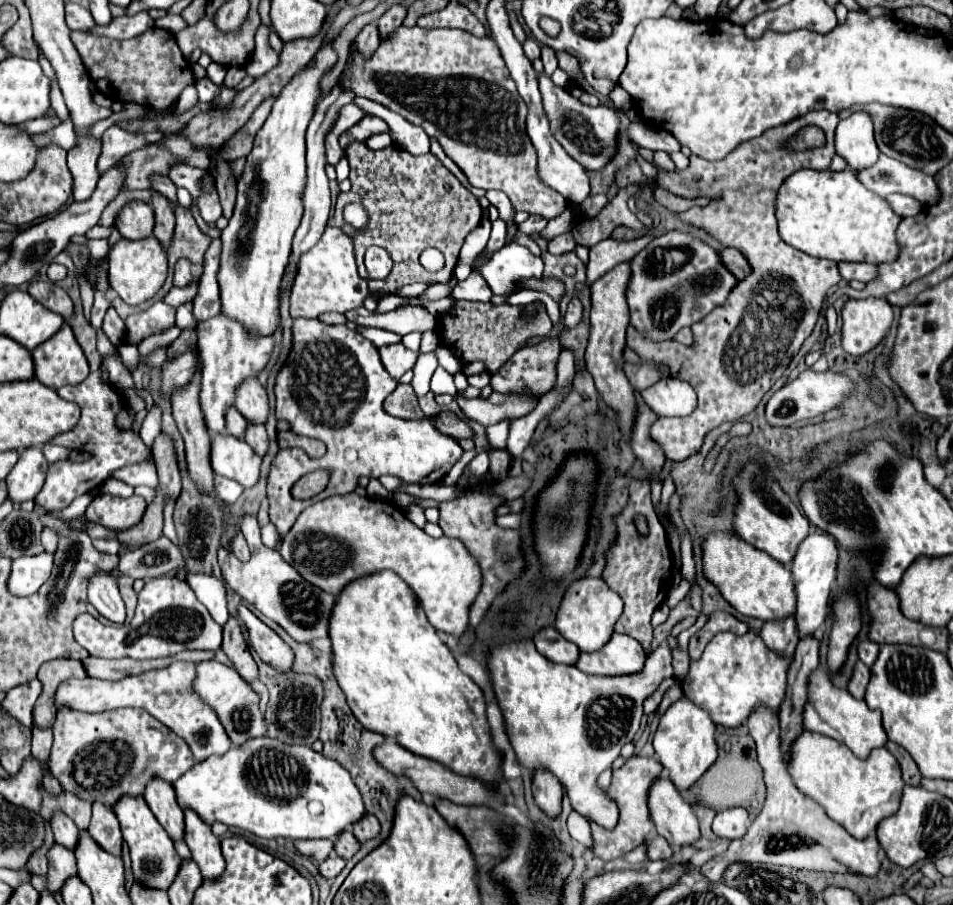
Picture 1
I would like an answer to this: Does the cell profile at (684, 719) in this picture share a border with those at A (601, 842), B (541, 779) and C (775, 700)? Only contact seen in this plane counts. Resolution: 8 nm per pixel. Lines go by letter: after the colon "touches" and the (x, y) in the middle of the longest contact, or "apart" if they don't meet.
A: touches (659, 762)
B: apart
C: touches (701, 707)

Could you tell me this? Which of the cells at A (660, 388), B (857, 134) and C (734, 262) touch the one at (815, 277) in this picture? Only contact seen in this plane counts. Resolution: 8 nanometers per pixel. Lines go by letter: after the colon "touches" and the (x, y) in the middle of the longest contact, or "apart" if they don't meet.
A: touches (695, 395)
B: touches (833, 137)
C: touches (744, 256)

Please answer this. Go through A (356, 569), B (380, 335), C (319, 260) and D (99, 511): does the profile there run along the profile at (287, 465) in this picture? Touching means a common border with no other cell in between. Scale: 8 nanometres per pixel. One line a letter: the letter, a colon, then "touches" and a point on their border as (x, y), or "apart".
A: touches (313, 504)
B: touches (367, 339)
C: touches (305, 317)
D: apart

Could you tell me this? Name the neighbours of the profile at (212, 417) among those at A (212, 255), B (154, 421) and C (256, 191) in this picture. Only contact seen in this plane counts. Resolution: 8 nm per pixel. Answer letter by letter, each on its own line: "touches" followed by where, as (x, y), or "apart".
A: touches (210, 318)
B: apart
C: touches (235, 321)

